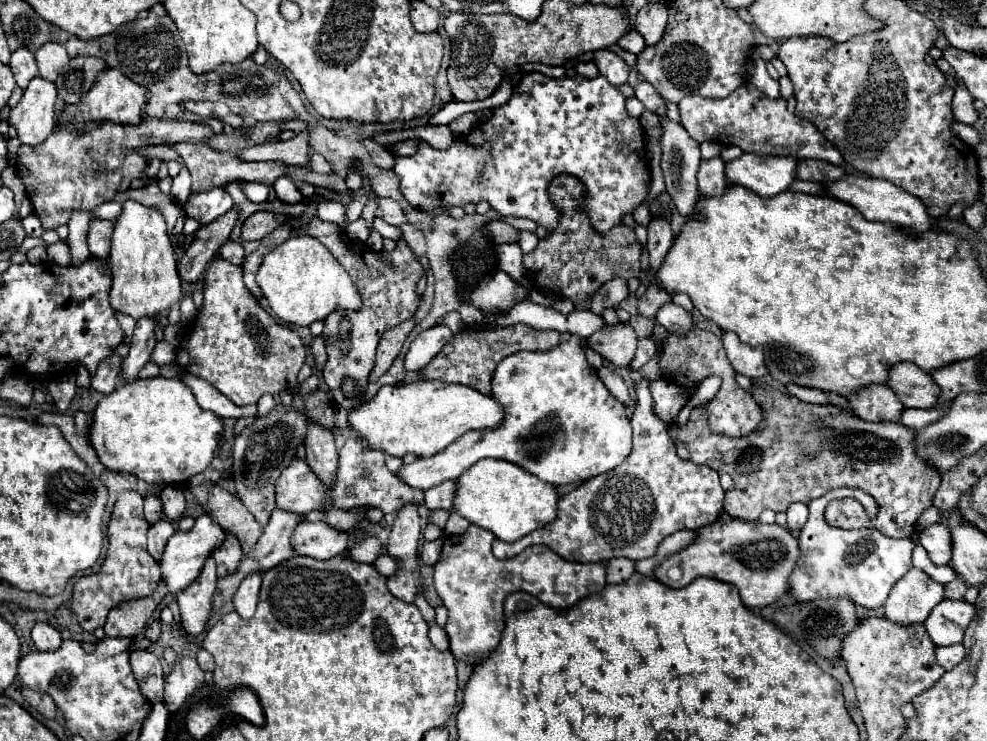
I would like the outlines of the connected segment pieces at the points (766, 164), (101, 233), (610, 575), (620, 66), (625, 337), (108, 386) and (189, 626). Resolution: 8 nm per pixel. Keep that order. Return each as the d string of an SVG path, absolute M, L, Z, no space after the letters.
M742 154L726 164L730 184L744 186L762 198L772 198L786 192L796 180L798 160L792 156L758 156Z
M92 218L90 220L88 238L86 238L90 254L94 254L98 258L106 258L108 256L112 230L114 230L114 222L110 222L110 220L102 220L102 218Z
M618 558L606 562L606 584L622 584L636 572L636 562Z
M604 48L604 50L594 52L592 62L598 66L600 74L602 74L612 86L620 86L620 84L626 84L626 82L628 82L630 66L628 66L618 54L614 54L612 50Z
M614 324L594 332L586 342L614 366L630 366L636 354L636 340L636 332L630 324Z
M110 356L98 364L96 372L90 374L90 390L96 390L100 394L110 394L116 388L118 368L122 364L120 356Z
M208 556L198 580L176 594L176 600L180 604L180 614L182 614L182 628L192 636L198 636L200 632L206 630L216 578L218 578L216 564L212 556Z

